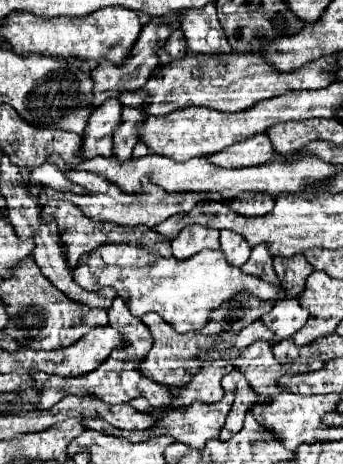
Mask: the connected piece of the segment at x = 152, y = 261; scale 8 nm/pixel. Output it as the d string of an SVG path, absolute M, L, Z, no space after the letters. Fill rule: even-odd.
M105 245L81 257L79 265L71 273L73 273L73 281L81 289L99 291L101 287L113 287L135 317L155 311L177 333L199 331L201 325L209 321L209 313L217 309L221 301L227 301L229 297L233 297L233 293L249 291L261 299L285 297L283 287L269 285L267 281L259 281L259 277L245 275L239 267L229 265L221 251L209 251L209 249L185 261L177 261L175 257L163 259L153 253L145 253L143 249L137 249L137 247Z

